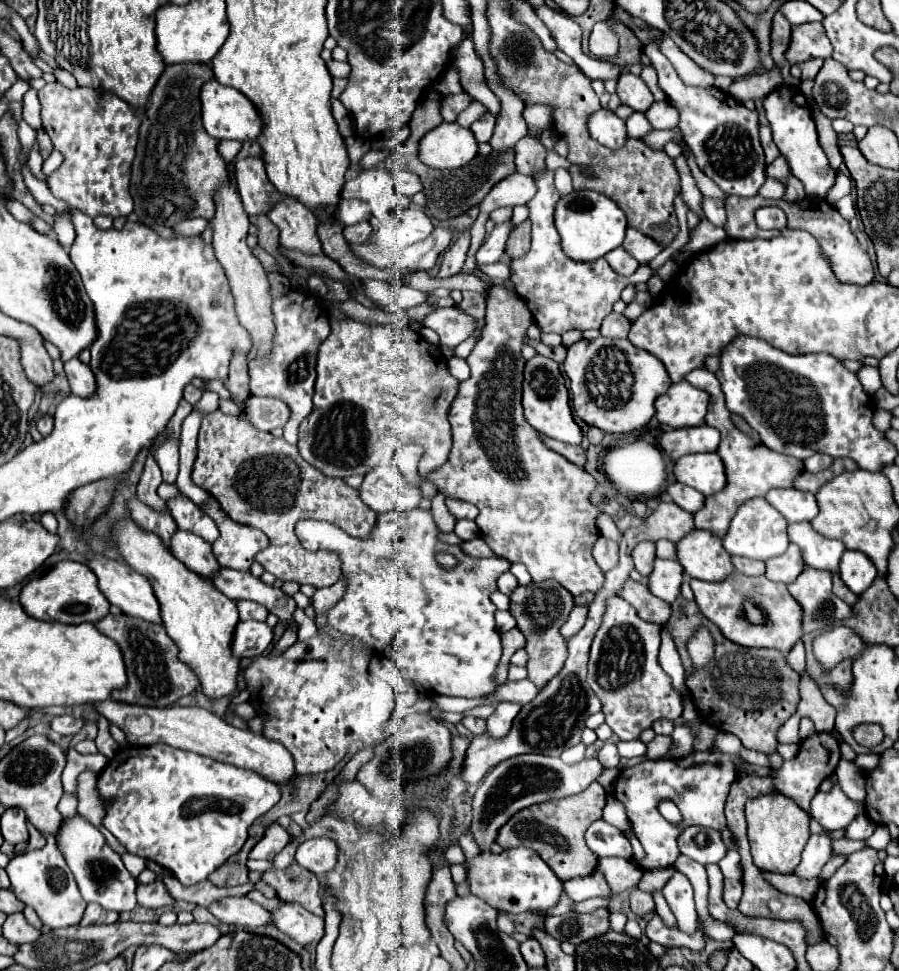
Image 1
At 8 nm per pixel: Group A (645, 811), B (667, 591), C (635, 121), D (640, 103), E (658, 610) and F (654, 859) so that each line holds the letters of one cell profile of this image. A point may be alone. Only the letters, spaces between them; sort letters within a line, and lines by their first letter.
A F
B
C
D
E

